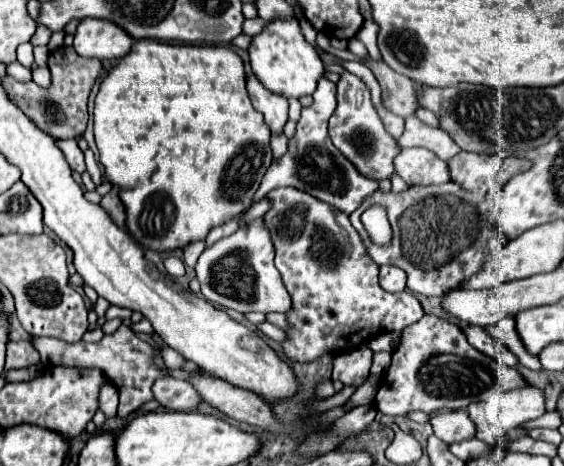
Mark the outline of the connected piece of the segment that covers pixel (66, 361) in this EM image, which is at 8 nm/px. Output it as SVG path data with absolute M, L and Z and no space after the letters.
M120 325L120 329L112 335L104 335L102 341L98 343L62 343L58 339L50 337L30 337L32 345L40 351L42 365L66 365L66 367L86 367L86 369L100 369L110 383L116 385L120 393L120 403L118 403L118 417L128 417L130 413L138 411L144 403L154 399L152 385L156 379L168 377L164 359L160 349L152 347L150 343L142 341L130 327Z

